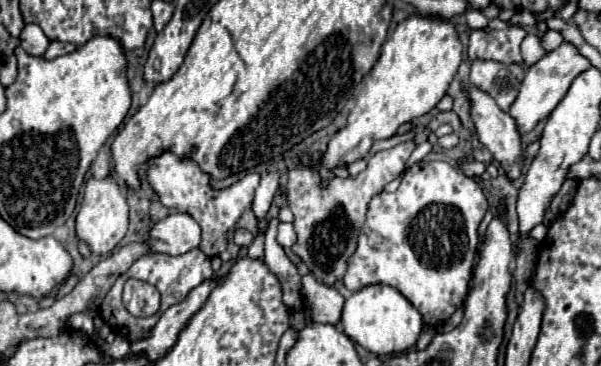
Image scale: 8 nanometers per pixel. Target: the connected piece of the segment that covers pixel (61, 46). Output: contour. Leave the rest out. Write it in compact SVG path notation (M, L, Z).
M51 41L51 45L47 47L47 51L45 51L43 59L51 61L51 59L57 59L57 57L67 55L67 53L71 53L71 51L75 51L75 45L73 45L73 43L59 43L59 41Z

